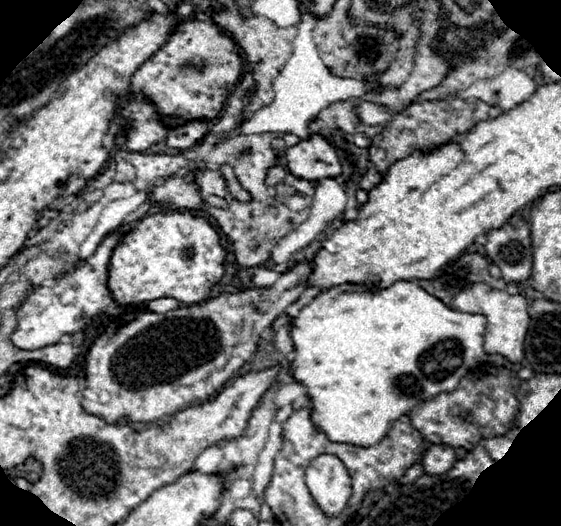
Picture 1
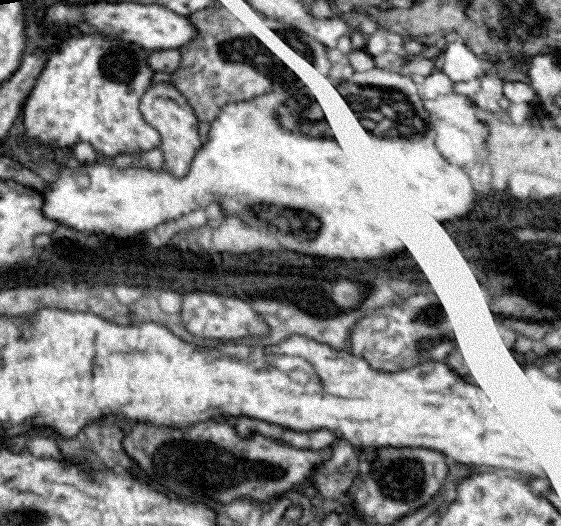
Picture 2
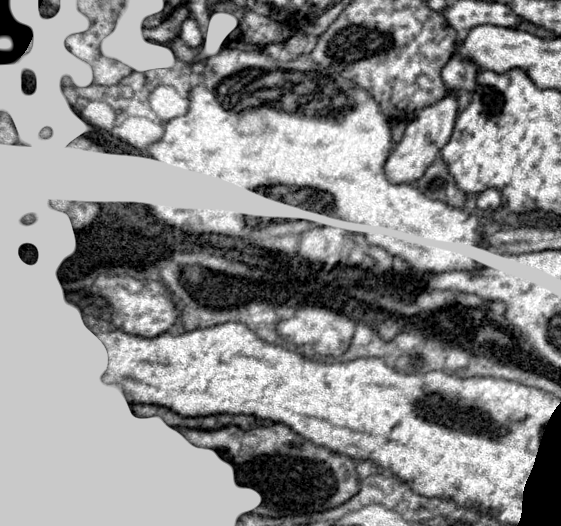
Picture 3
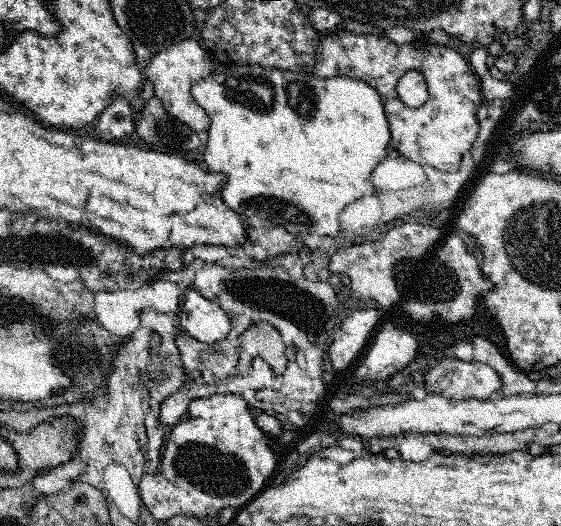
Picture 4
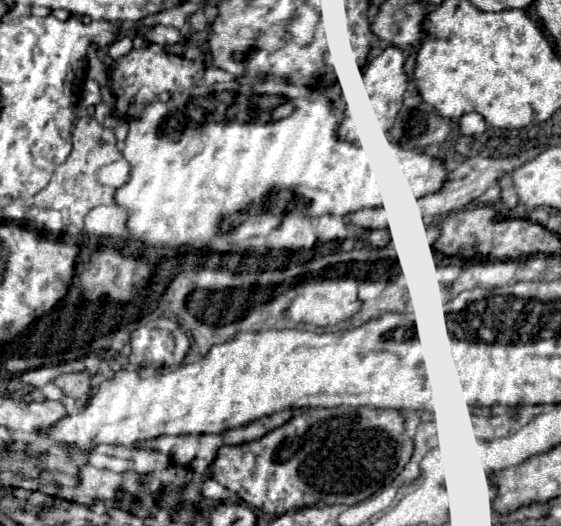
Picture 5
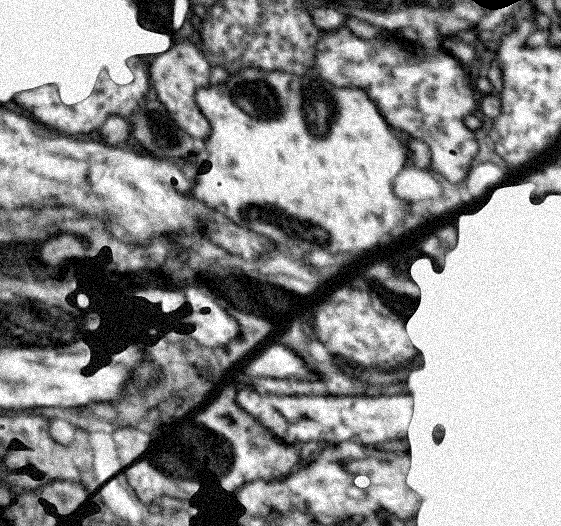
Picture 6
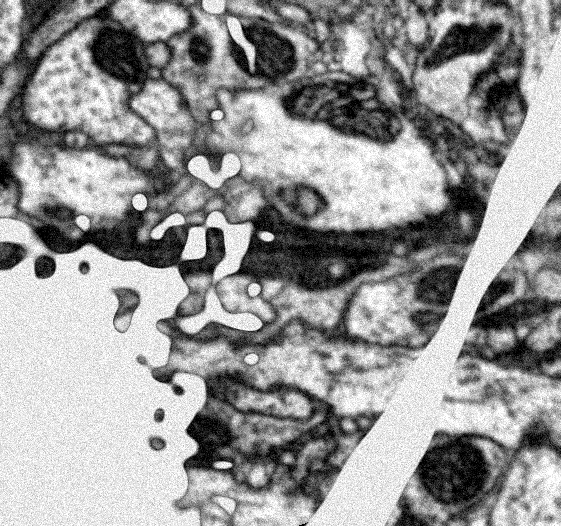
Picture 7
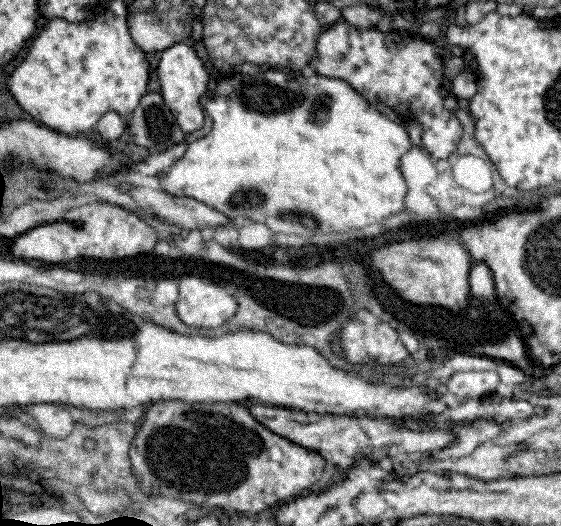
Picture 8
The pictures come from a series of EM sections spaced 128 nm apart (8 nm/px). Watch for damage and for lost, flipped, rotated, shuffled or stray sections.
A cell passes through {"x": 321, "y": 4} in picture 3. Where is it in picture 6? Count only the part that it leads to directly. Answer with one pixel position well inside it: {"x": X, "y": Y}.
{"x": 325, "y": 19}

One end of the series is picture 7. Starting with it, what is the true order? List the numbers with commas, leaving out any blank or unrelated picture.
7, 2, 3, 5, 8, 6, 4, 1

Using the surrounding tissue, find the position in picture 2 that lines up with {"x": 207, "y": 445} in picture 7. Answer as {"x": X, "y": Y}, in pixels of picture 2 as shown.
{"x": 207, "y": 471}

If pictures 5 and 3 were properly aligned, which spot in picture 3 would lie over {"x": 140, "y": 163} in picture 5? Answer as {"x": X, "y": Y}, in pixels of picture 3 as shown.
{"x": 211, "y": 110}

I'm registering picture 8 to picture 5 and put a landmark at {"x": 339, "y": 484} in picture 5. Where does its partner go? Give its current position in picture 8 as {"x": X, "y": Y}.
{"x": 201, "y": 479}

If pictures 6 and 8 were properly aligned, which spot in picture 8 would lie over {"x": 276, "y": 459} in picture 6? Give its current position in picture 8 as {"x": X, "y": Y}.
{"x": 290, "y": 476}

